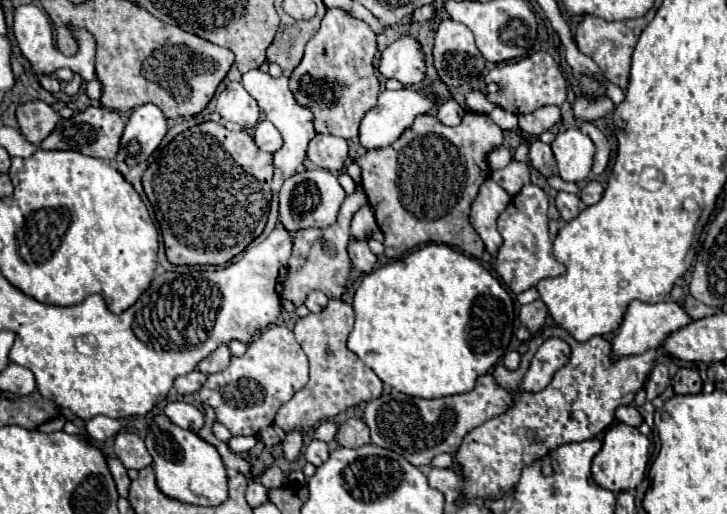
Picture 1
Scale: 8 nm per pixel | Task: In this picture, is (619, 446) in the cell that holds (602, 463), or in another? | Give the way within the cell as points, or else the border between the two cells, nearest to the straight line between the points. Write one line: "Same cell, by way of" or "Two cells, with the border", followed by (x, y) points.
Same cell, by way of (610, 455)

